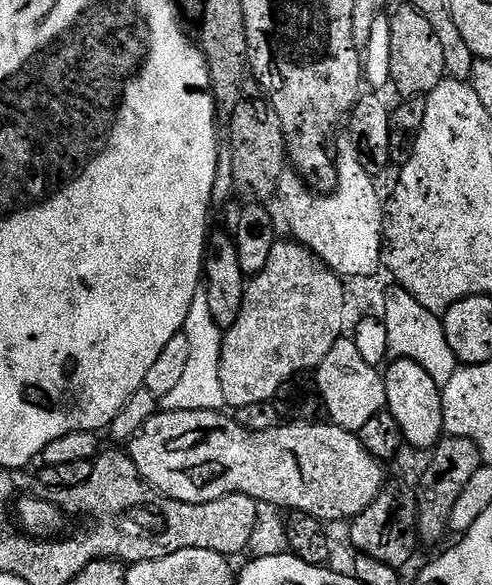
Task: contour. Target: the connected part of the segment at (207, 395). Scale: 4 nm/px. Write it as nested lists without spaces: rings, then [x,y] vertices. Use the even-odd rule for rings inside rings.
[[[203,282],[196,286],[196,298],[192,298],[192,307],[188,310],[186,327],[188,338],[188,363],[186,363],[181,381],[170,393],[160,397],[160,408],[164,412],[216,412],[226,408],[224,389],[220,386],[220,354],[224,330],[216,326],[216,318],[208,307],[208,286]]]

